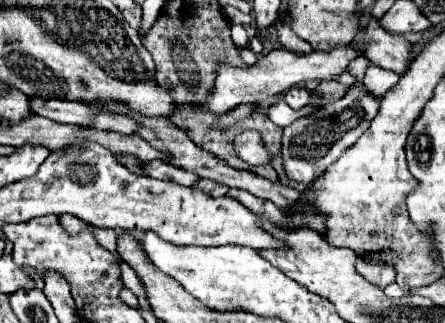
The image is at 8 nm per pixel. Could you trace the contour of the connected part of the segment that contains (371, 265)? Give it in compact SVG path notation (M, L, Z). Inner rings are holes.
M361 257L355 263L355 269L361 277L365 277L371 285L385 289L387 285L395 283L395 267L390 263L377 263L377 261L363 261Z

